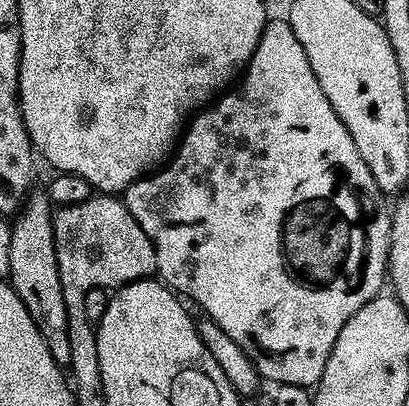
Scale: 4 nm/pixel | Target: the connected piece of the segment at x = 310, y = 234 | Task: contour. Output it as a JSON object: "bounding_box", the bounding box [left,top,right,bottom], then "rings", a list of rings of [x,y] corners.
{"bounding_box":[124,17,392,387],"rings":[[[285,17],[275,22],[274,19],[267,21],[256,44],[256,52],[246,63],[237,85],[227,89],[217,101],[199,109],[189,119],[173,157],[157,172],[147,173],[133,182],[124,192],[124,201],[132,216],[136,216],[140,228],[144,228],[146,235],[154,241],[157,277],[179,295],[196,300],[196,304],[200,304],[200,308],[204,308],[204,312],[208,312],[208,316],[212,316],[212,320],[216,320],[216,324],[220,324],[220,328],[236,340],[258,370],[259,377],[267,383],[270,381],[270,384],[317,387],[336,344],[336,336],[340,336],[340,328],[344,328],[344,324],[348,324],[348,320],[352,320],[364,304],[379,297],[381,290],[378,289],[388,278],[392,210],[389,205],[386,207],[387,195],[376,184],[372,172],[368,172],[368,164],[364,164],[364,156],[360,156],[356,149],[356,140],[352,140],[344,120],[340,120],[340,116],[336,116],[336,108],[328,104],[328,96],[324,96],[324,88],[320,88],[316,72],[312,72],[304,47],[300,40],[296,40],[296,32],[292,32]]]}

